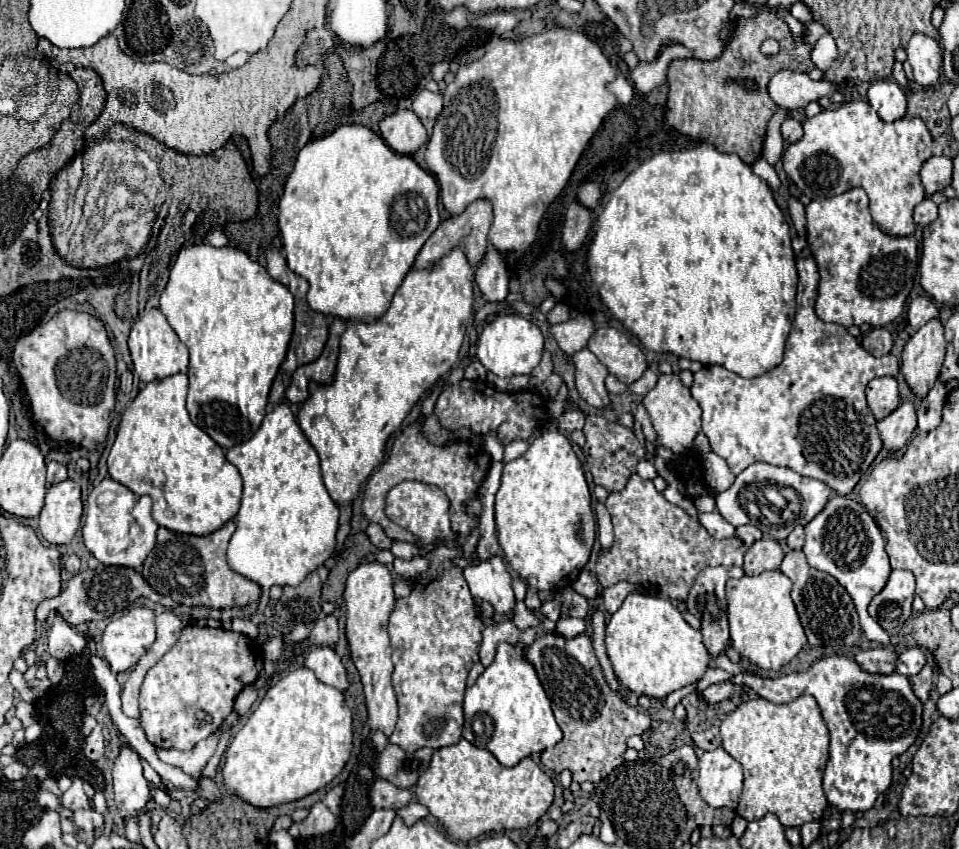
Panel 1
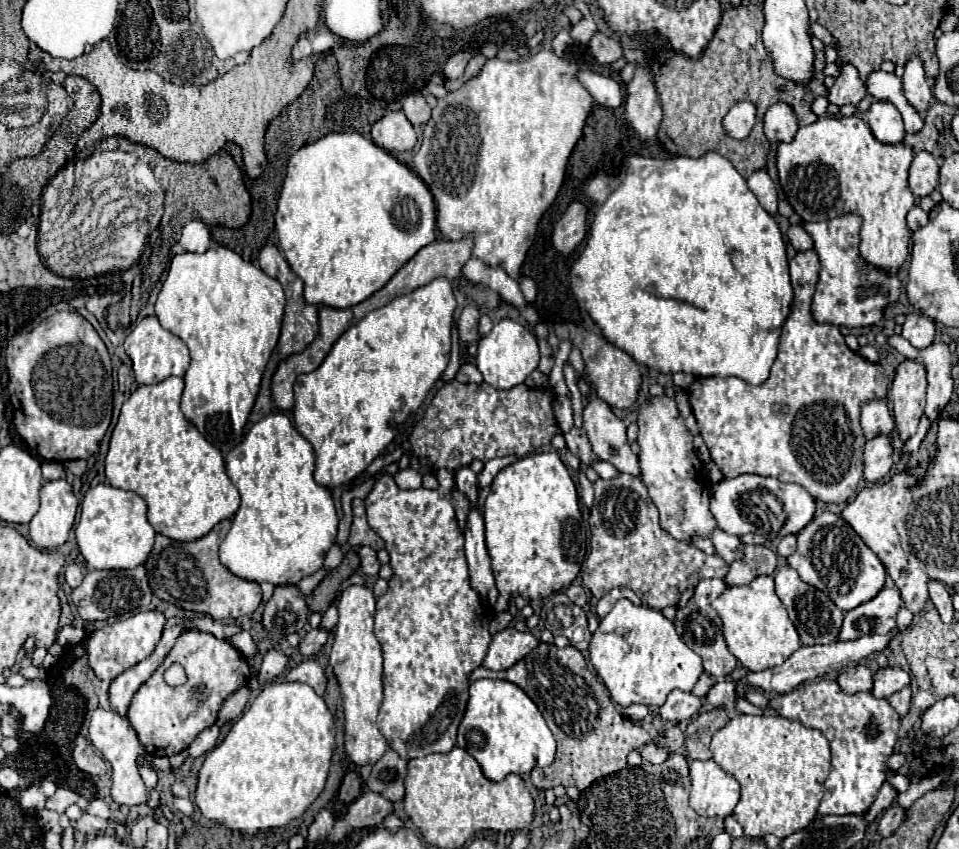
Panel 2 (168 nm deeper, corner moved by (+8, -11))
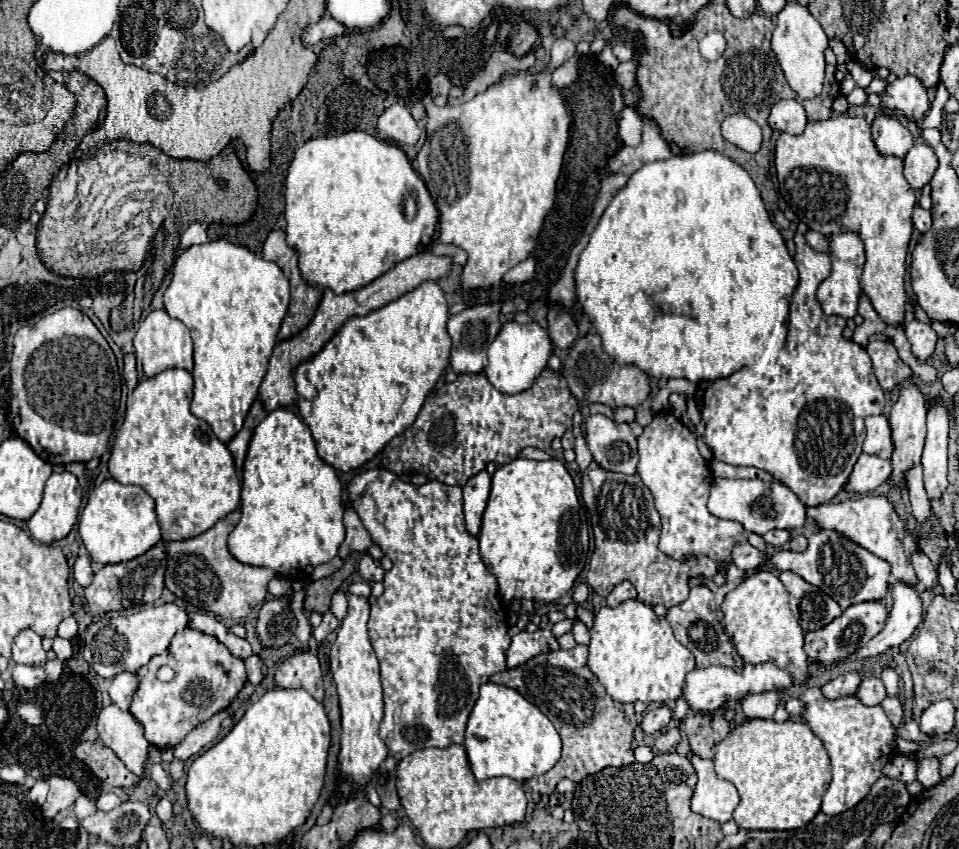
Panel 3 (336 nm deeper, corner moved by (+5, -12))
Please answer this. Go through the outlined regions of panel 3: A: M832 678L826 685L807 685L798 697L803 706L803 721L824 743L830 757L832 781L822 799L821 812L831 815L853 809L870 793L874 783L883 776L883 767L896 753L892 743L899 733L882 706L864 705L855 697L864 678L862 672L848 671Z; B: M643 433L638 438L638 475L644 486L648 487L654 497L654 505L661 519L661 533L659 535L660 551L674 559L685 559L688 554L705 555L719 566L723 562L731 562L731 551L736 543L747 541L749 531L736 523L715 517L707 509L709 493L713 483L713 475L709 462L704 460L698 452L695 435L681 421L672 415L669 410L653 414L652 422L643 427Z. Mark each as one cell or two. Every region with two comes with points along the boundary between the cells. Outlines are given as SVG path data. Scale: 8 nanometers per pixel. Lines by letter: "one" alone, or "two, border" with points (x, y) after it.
A: two, border (821, 685), (820, 689), (827, 698), (854, 695)
B: one

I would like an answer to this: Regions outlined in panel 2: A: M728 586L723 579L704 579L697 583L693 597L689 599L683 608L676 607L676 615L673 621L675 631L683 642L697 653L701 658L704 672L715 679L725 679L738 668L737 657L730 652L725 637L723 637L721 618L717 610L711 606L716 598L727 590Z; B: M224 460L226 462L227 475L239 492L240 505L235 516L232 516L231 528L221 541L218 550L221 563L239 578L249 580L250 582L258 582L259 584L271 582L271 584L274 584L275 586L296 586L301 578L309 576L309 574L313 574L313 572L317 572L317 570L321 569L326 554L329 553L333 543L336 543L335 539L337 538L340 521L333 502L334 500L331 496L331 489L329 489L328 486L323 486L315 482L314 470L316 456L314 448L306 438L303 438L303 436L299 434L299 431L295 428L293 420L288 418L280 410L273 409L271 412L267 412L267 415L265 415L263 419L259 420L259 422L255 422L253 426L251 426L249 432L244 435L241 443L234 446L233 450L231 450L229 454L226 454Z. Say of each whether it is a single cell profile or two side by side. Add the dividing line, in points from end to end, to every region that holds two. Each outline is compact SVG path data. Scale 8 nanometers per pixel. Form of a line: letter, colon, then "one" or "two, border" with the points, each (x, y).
A: one
B: one

